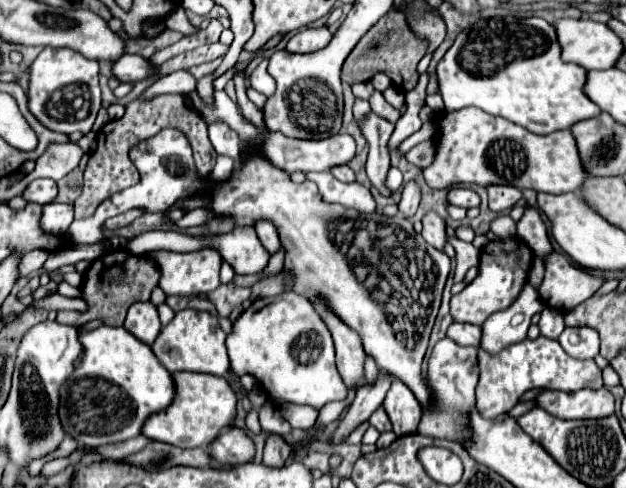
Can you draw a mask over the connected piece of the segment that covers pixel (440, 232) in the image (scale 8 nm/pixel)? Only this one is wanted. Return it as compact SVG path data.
M428 211L422 217L422 225L424 225L422 237L426 239L426 243L430 243L436 249L444 249L444 245L446 245L446 223L444 223L444 219L438 213Z

